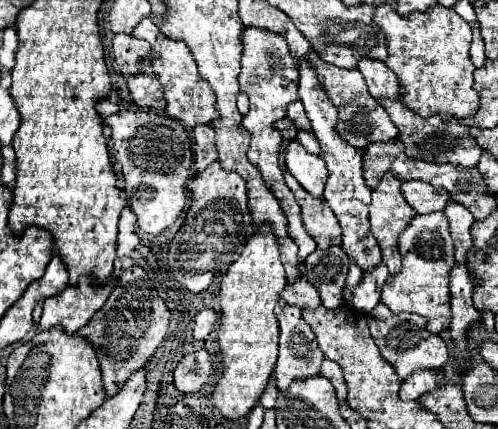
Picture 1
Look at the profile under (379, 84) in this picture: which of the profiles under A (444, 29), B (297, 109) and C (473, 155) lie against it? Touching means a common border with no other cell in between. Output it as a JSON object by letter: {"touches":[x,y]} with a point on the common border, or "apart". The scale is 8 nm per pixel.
{"A":{"touches":[396,78]},"B":"apart","C":{"touches":[389,99]}}

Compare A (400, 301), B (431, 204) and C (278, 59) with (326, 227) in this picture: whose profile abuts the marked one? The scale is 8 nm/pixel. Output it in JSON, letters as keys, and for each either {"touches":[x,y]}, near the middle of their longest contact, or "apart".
{"A":"apart","B":"apart","C":{"touches":[294,196]}}

